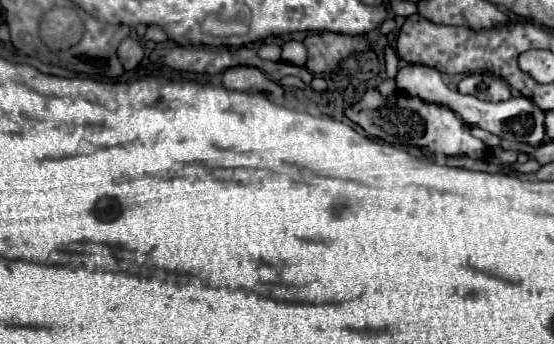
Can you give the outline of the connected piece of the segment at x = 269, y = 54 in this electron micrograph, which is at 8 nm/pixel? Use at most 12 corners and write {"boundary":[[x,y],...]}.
{"boundary":[[262,44],[258,56],[264,60],[280,60],[278,44]]}

